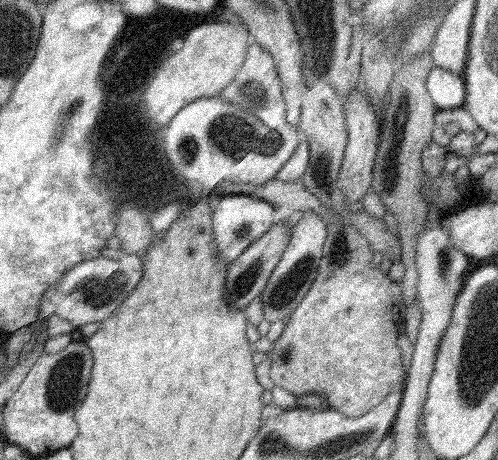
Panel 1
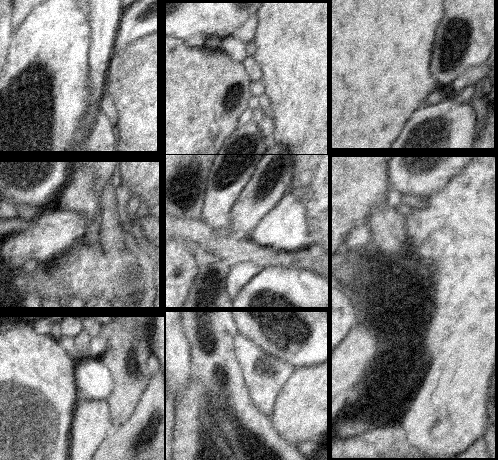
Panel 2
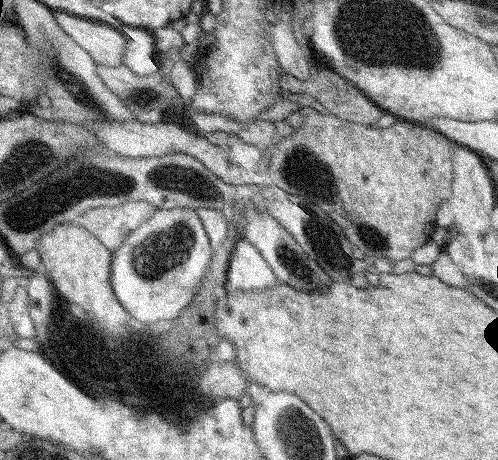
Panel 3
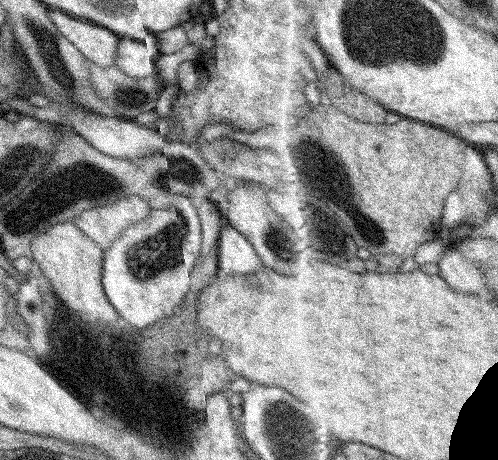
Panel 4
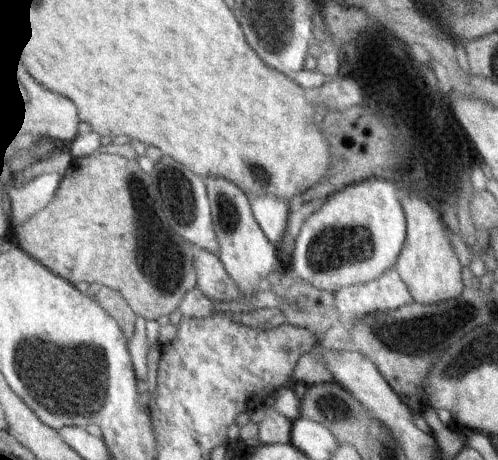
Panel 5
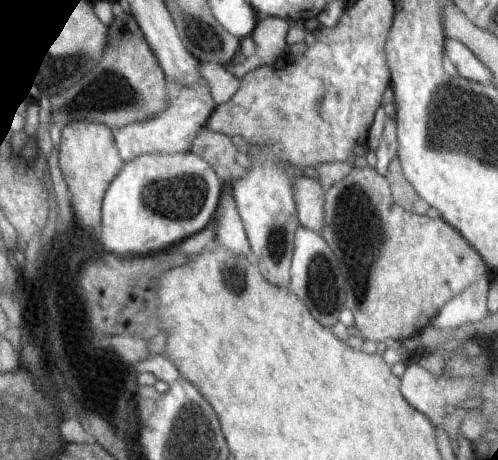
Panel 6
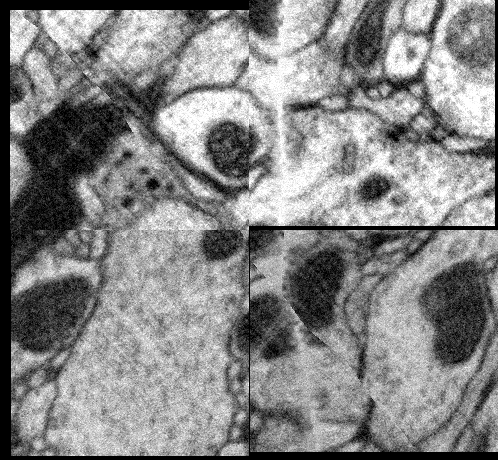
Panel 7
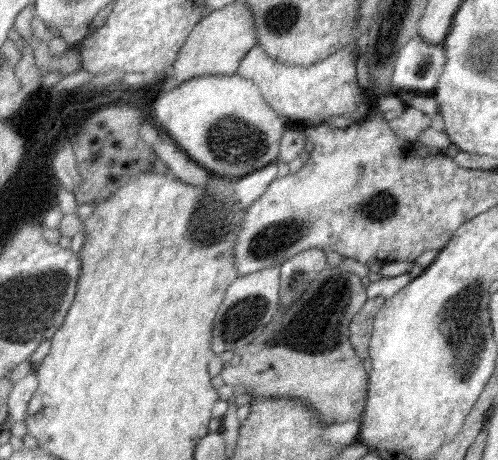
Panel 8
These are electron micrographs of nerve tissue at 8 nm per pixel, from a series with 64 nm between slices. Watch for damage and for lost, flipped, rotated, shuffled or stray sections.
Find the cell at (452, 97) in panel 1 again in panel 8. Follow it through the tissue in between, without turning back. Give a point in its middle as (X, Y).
(419, 66)

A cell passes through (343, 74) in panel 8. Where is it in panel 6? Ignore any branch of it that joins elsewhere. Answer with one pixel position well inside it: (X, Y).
(189, 109)

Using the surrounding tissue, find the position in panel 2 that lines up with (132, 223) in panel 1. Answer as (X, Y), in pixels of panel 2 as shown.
(383, 228)

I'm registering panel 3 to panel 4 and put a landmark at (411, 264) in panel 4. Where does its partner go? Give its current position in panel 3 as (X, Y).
(407, 266)

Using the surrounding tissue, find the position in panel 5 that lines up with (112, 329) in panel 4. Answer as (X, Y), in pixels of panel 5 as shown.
(406, 183)

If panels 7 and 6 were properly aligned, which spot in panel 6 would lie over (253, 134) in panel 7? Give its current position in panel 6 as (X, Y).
(193, 169)

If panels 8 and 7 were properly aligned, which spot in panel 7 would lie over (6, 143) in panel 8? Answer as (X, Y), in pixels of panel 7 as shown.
(23, 166)

